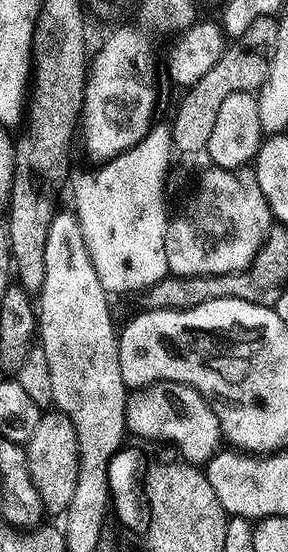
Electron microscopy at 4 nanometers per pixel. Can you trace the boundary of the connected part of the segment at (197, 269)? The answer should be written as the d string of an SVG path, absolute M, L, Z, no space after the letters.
M206 166L198 176L198 185L190 201L171 215L164 230L164 258L168 262L168 273L172 276L227 276L233 272L245 272L256 258L272 227L270 207L256 182L253 167L216 168Z

